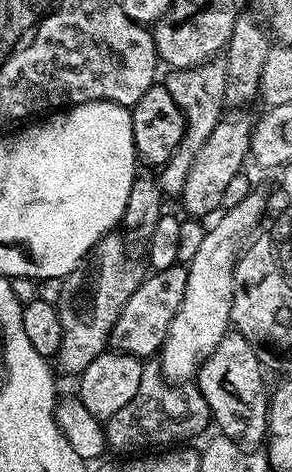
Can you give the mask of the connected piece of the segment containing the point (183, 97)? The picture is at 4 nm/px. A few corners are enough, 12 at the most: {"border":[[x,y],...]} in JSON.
{"border":[[212,59],[168,72],[187,130],[158,170],[178,198],[194,157],[223,120],[227,66]]}

